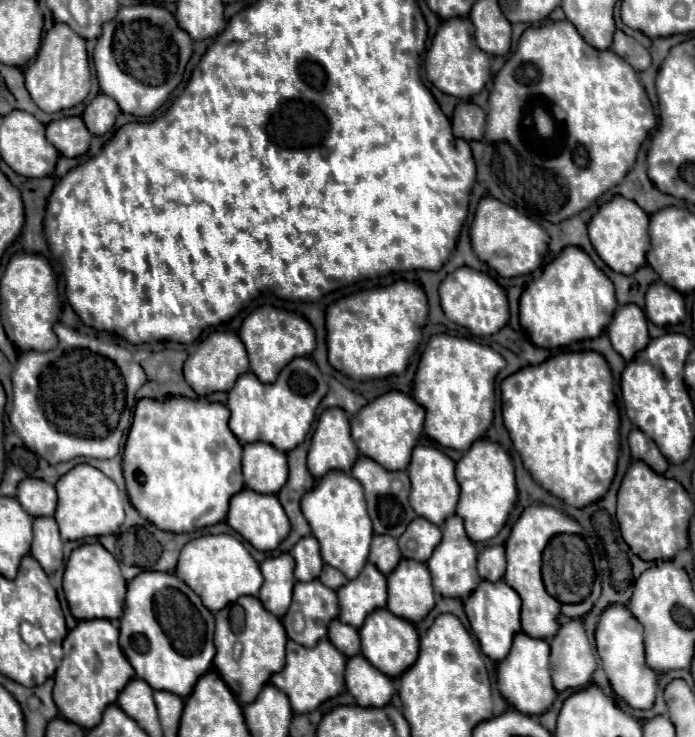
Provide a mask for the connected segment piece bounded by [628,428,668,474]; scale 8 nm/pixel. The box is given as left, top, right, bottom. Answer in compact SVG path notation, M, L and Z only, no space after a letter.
M634 428L628 436L628 444L630 444L630 450L632 450L632 458L642 460L644 464L648 464L658 474L664 474L668 470L666 458L660 454L658 446L642 430Z

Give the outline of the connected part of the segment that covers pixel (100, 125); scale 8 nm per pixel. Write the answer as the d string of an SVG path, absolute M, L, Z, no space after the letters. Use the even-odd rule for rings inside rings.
M100 92L100 94L86 106L82 118L84 118L86 128L88 128L94 136L102 136L102 134L106 134L108 130L112 130L118 114L120 114L118 104L116 104L110 96L106 96L106 94Z

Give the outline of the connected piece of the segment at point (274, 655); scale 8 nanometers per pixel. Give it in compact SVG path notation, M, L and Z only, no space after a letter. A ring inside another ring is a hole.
M240 596L234 604L216 614L214 668L222 676L222 680L226 680L226 686L236 694L236 700L240 704L254 702L262 686L268 684L270 676L284 668L286 640L288 636L282 622L276 616L270 616L270 612L266 612L266 608L262 608L260 600L254 596ZM236 642L240 642L244 648L242 656L238 660L232 660L232 646Z

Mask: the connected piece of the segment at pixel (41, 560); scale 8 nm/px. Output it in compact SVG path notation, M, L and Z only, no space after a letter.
M34 518L34 542L30 554L46 574L52 574L62 566L62 540L54 518Z

